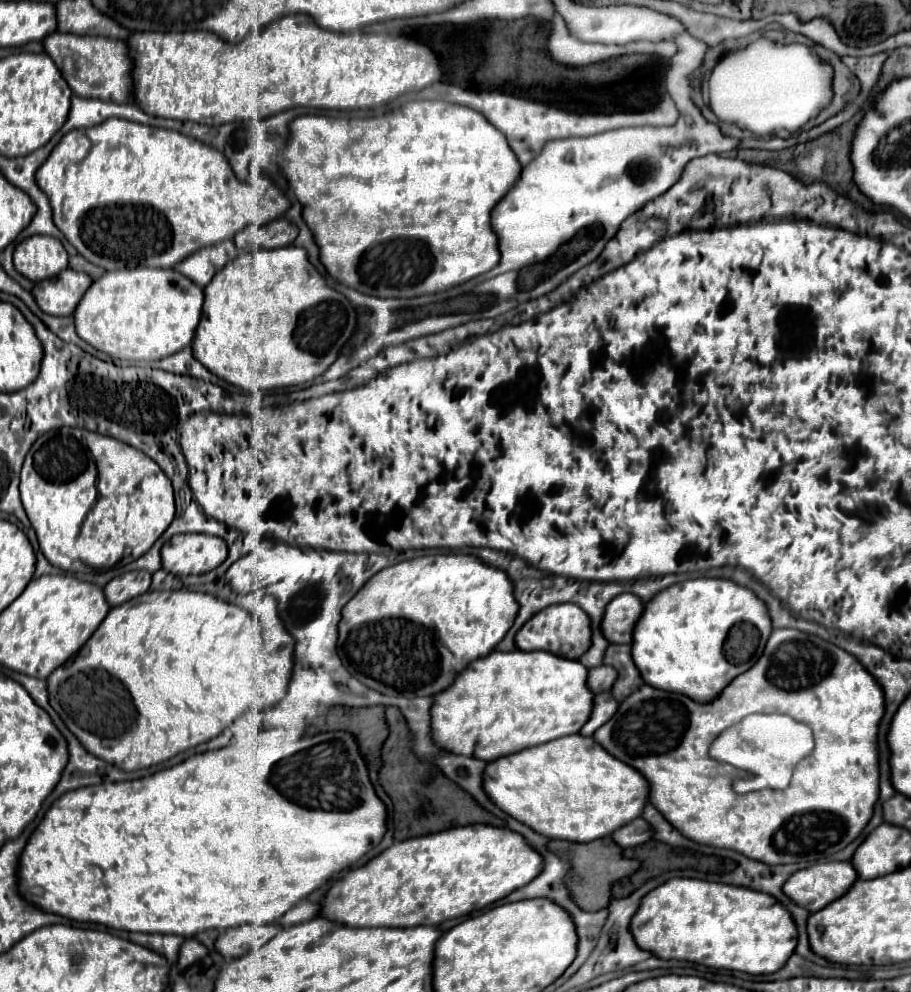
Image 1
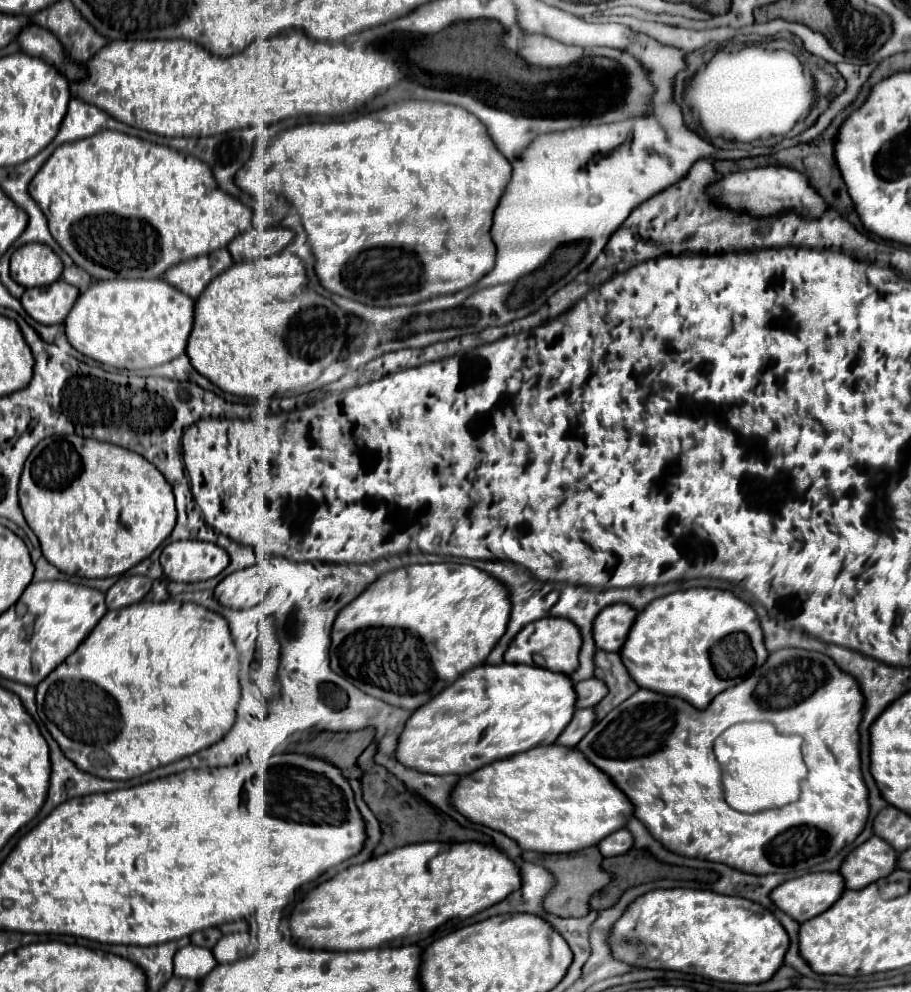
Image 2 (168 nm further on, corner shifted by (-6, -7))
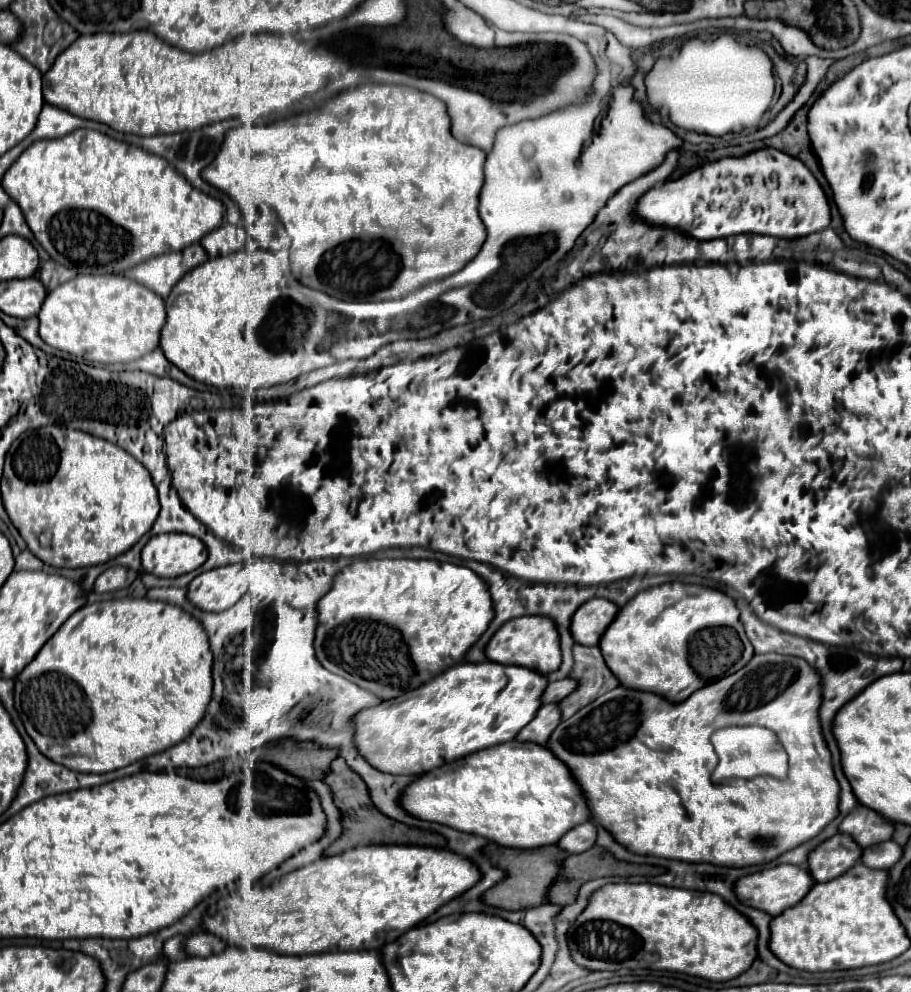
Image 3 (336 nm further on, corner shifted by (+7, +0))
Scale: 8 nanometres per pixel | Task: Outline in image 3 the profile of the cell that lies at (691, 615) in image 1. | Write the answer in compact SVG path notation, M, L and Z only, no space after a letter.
M680 582L636 594L604 632L600 650L622 686L658 694L668 702L684 702L698 688L744 668L754 656L734 600L706 586Z

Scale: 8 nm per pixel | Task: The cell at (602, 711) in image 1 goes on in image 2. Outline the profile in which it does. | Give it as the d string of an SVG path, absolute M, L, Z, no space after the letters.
M579 709L575 713L571 725L563 731L563 737L559 737L557 743L559 745L569 745L569 747L577 745L591 731L591 727L595 725L595 719L597 719L595 709Z

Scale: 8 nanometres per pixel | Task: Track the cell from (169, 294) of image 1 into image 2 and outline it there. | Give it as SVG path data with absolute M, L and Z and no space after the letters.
M109 279L97 281L87 291L79 295L79 301L73 305L67 315L65 333L69 343L83 355L101 361L117 369L149 369L163 365L187 349L187 339L193 331L195 321L195 299L169 285L163 279Z

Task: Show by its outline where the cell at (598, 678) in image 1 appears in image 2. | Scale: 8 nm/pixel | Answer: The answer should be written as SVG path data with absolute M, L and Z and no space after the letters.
M591 677L587 681L579 681L575 685L575 693L579 709L595 707L607 695L607 685L603 685L603 681L599 681L597 677Z

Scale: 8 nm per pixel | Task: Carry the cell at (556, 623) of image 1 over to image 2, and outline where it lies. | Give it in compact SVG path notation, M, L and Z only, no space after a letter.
M545 617L521 629L521 633L509 645L505 653L505 661L507 663L527 663L527 665L537 663L539 667L547 667L551 671L569 675L579 665L579 651L581 651L579 627L573 625L573 621L567 621L565 617Z

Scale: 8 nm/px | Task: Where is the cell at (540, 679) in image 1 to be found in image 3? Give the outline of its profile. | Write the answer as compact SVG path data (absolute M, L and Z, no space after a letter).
M460 662L416 690L354 714L354 744L372 768L418 776L472 752L514 740L536 714L538 694L544 688L546 678L522 666Z

